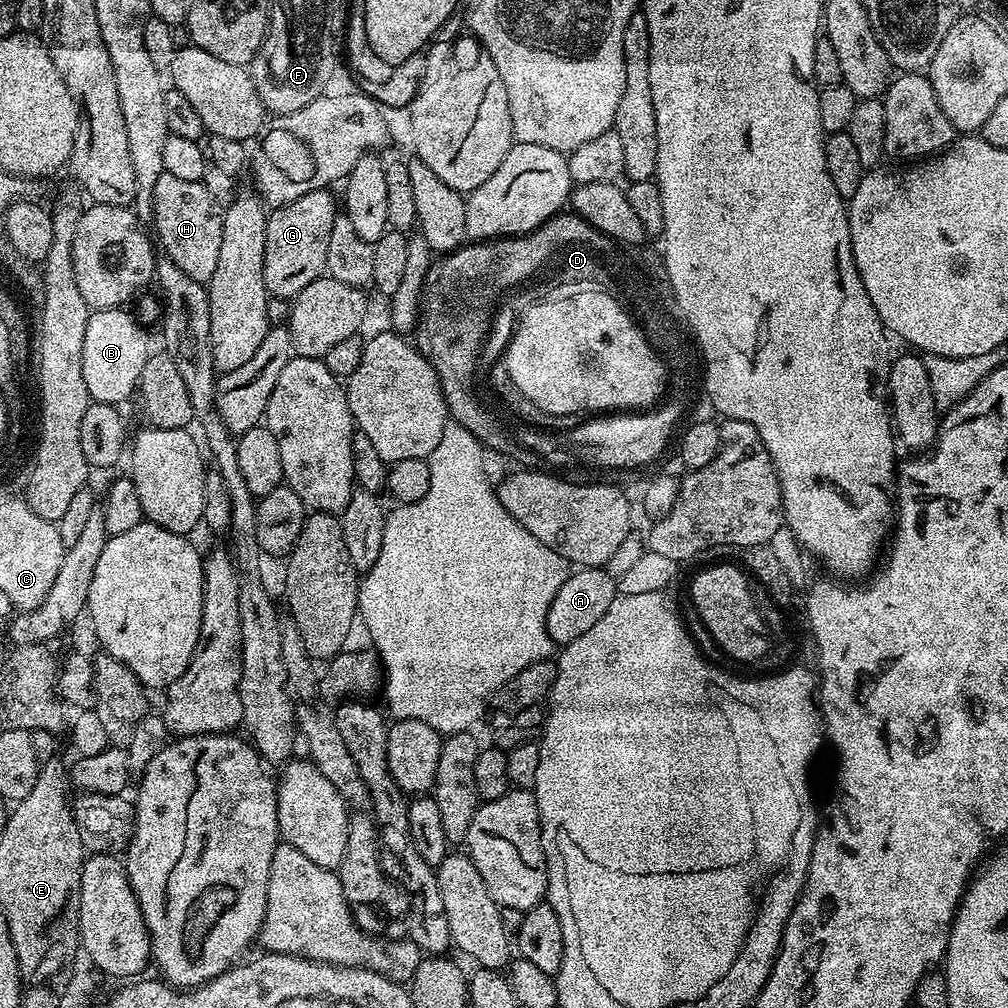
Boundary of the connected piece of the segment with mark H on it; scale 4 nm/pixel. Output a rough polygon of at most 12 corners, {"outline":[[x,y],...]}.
{"outline":[[164,171],[151,227],[183,274],[207,285],[222,212],[201,181]]}

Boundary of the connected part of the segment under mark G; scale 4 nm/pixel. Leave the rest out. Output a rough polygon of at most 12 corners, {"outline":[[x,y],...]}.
{"outline":[[327,187],[267,213],[269,297],[326,272],[338,215]]}

